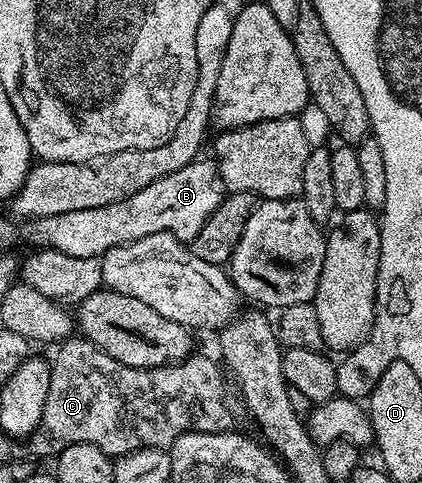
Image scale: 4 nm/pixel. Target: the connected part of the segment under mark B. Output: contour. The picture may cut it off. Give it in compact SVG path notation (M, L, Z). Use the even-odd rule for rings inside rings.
M196 158L191 163L149 182L145 190L137 190L124 200L113 202L100 208L73 210L69 214L36 216L28 219L23 228L23 236L36 249L52 248L61 254L73 254L77 258L99 258L111 248L122 244L132 244L149 234L168 232L178 240L189 242L201 230L213 210L225 195L223 181L219 179L219 169L210 159Z

